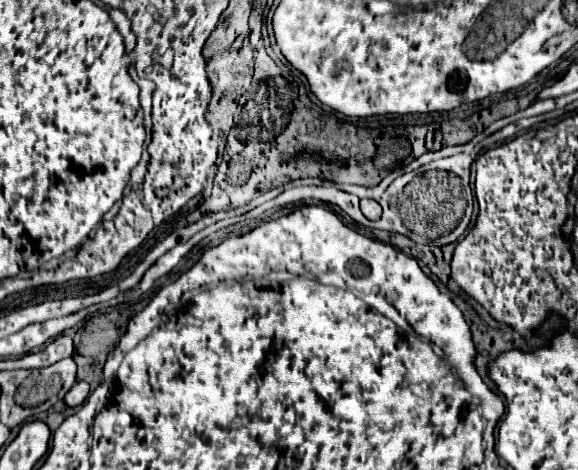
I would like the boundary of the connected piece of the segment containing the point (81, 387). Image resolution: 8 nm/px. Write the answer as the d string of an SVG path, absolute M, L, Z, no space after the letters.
M77 382L77 384L65 394L63 402L65 402L65 406L75 408L75 406L81 406L81 404L85 402L87 394L89 394L89 384L87 384L87 382Z

